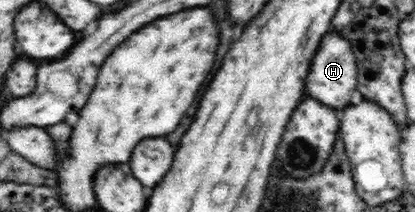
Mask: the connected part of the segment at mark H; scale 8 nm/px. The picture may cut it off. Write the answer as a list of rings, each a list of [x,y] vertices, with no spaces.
[[[332,30],[324,39],[320,41],[320,47],[316,51],[316,57],[312,59],[312,67],[306,79],[306,94],[309,97],[322,102],[325,106],[330,106],[334,110],[342,111],[344,107],[350,105],[352,93],[357,90],[358,83],[358,63],[352,55],[353,49],[349,41],[338,31]]]

